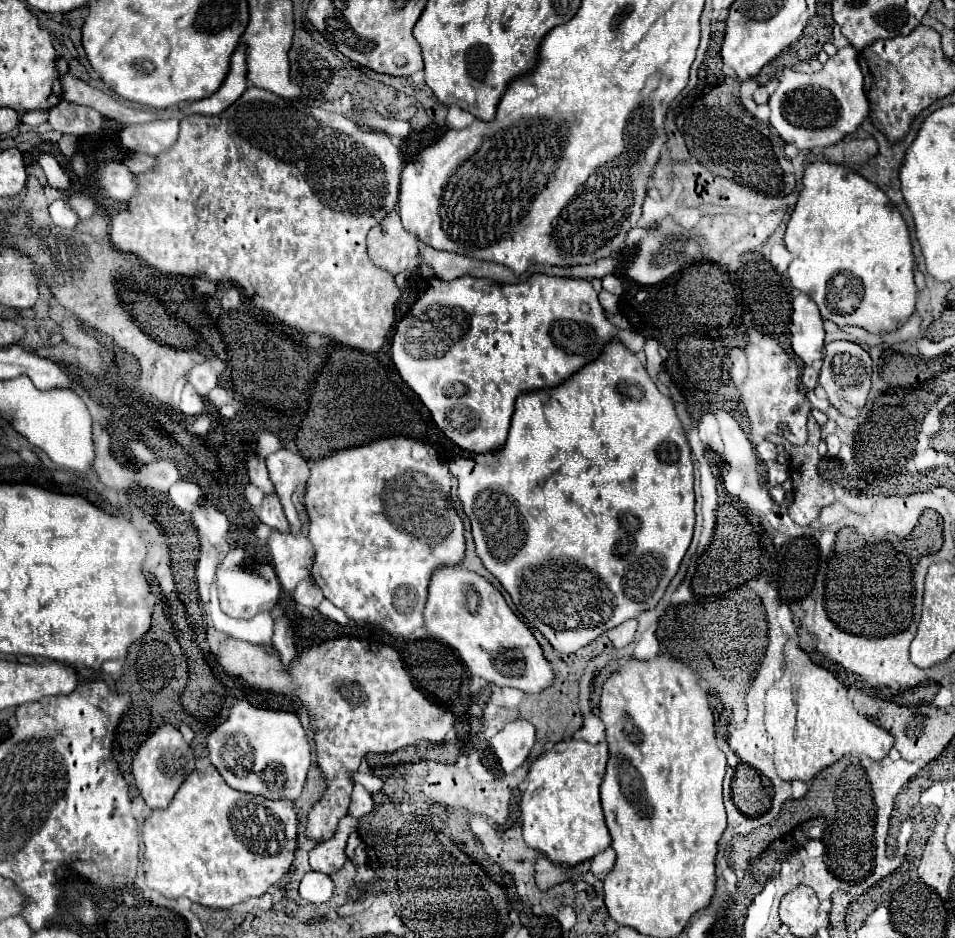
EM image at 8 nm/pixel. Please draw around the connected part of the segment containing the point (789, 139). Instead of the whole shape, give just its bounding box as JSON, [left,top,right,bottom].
[768,47,868,149]

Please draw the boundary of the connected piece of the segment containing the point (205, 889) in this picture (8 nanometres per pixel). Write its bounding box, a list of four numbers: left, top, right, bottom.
[142,767,298,909]

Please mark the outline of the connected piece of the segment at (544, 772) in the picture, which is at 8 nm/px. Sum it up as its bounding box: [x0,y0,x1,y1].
[520,739,610,867]

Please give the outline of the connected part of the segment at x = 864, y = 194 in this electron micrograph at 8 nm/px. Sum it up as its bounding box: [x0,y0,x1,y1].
[786,163,916,335]

